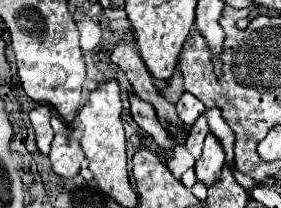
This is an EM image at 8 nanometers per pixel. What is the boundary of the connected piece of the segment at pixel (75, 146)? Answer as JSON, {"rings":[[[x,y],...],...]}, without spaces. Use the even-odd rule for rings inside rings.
{"rings":[[[59,117],[51,119],[51,127],[55,131],[55,139],[51,143],[51,169],[65,179],[71,179],[79,173],[81,163],[85,161],[85,155],[81,151],[79,141],[73,139],[73,131],[69,129],[69,125],[65,125]]]}

